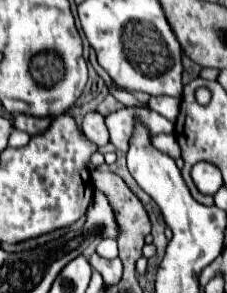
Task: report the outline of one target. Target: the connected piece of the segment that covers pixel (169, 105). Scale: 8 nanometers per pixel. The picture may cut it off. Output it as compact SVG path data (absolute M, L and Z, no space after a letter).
M151 97L149 99L149 107L157 113L161 113L165 119L175 121L177 113L179 113L179 99L177 97Z

